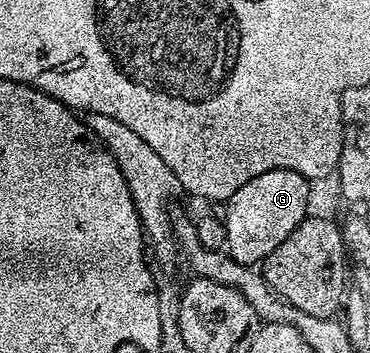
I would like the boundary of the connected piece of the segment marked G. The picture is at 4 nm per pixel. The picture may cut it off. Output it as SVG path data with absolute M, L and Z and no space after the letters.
M273 169L243 184L223 206L224 253L241 265L260 265L306 217L309 183L294 170Z

